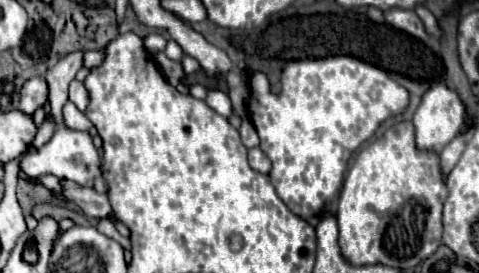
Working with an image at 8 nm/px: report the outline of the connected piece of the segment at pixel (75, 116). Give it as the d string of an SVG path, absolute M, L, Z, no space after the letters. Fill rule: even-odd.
M66 101L64 109L62 109L62 115L64 115L64 123L66 123L66 127L70 127L70 129L88 131L88 129L94 127L94 125L90 123L90 119L88 119L84 113L80 113L80 111L74 107L74 103L70 103L70 101Z

